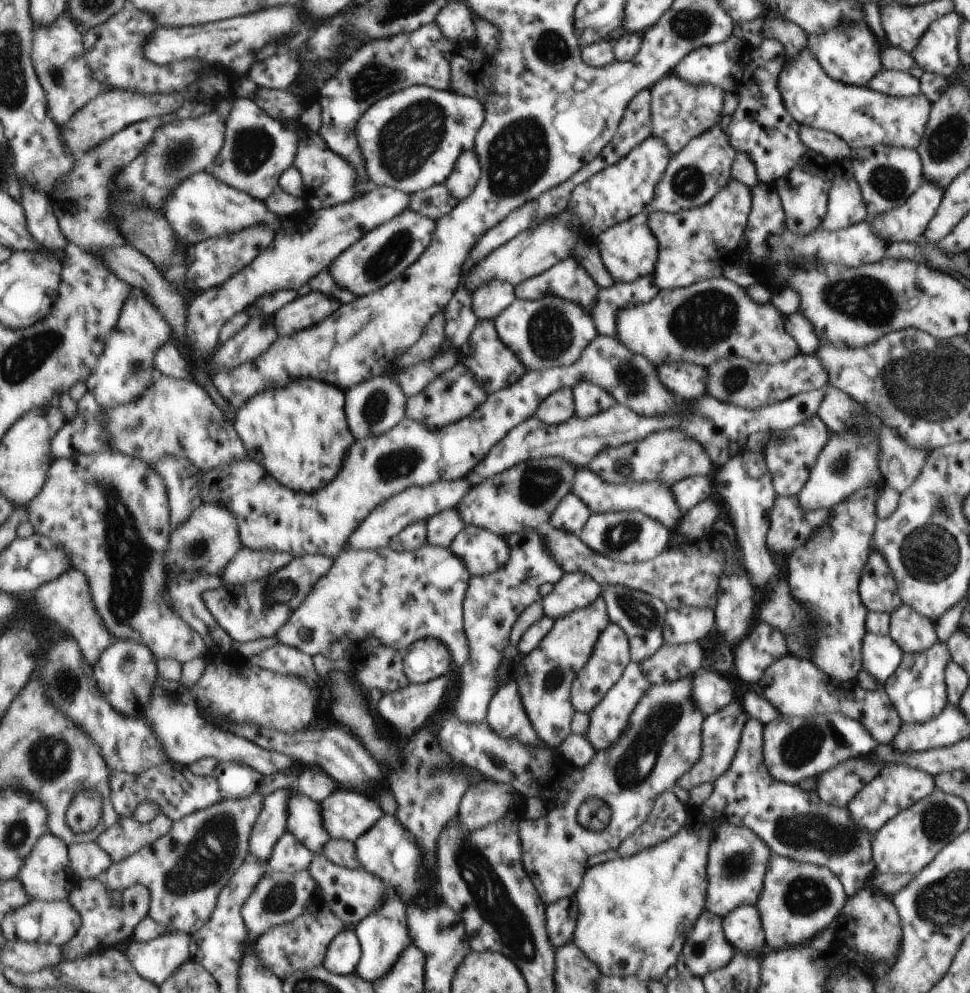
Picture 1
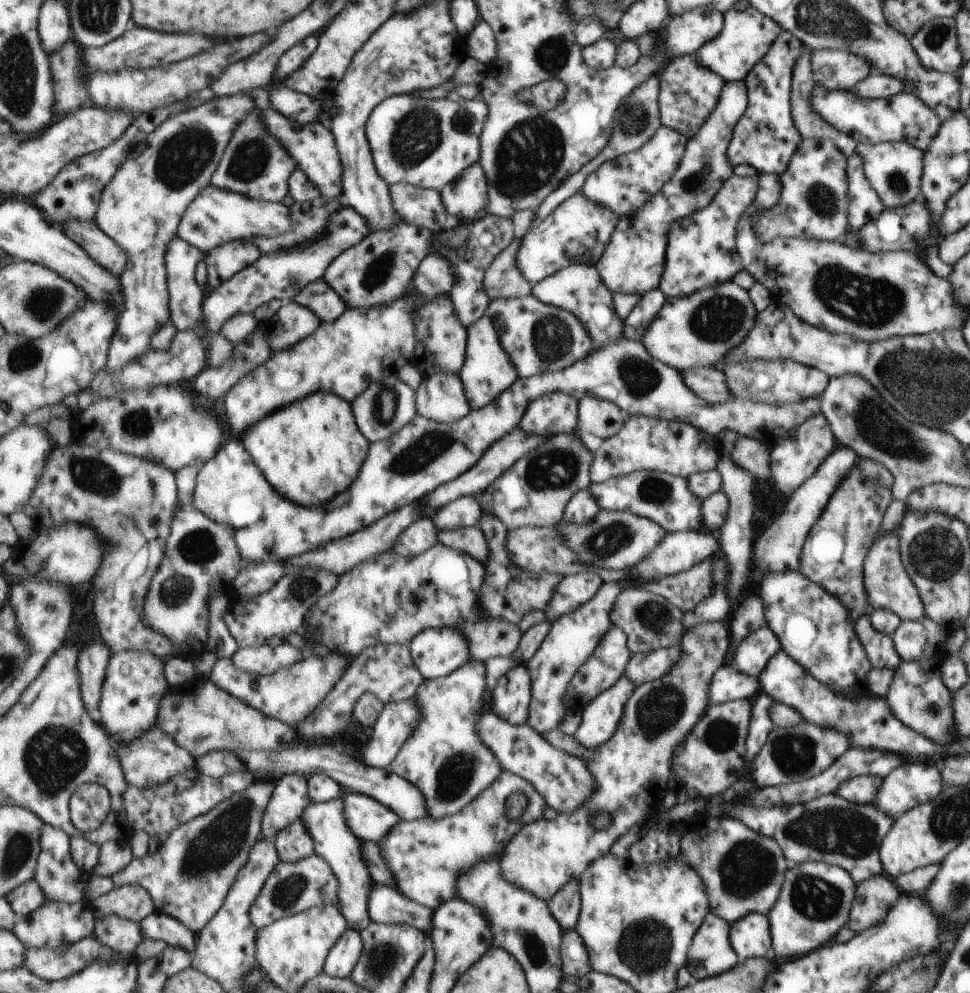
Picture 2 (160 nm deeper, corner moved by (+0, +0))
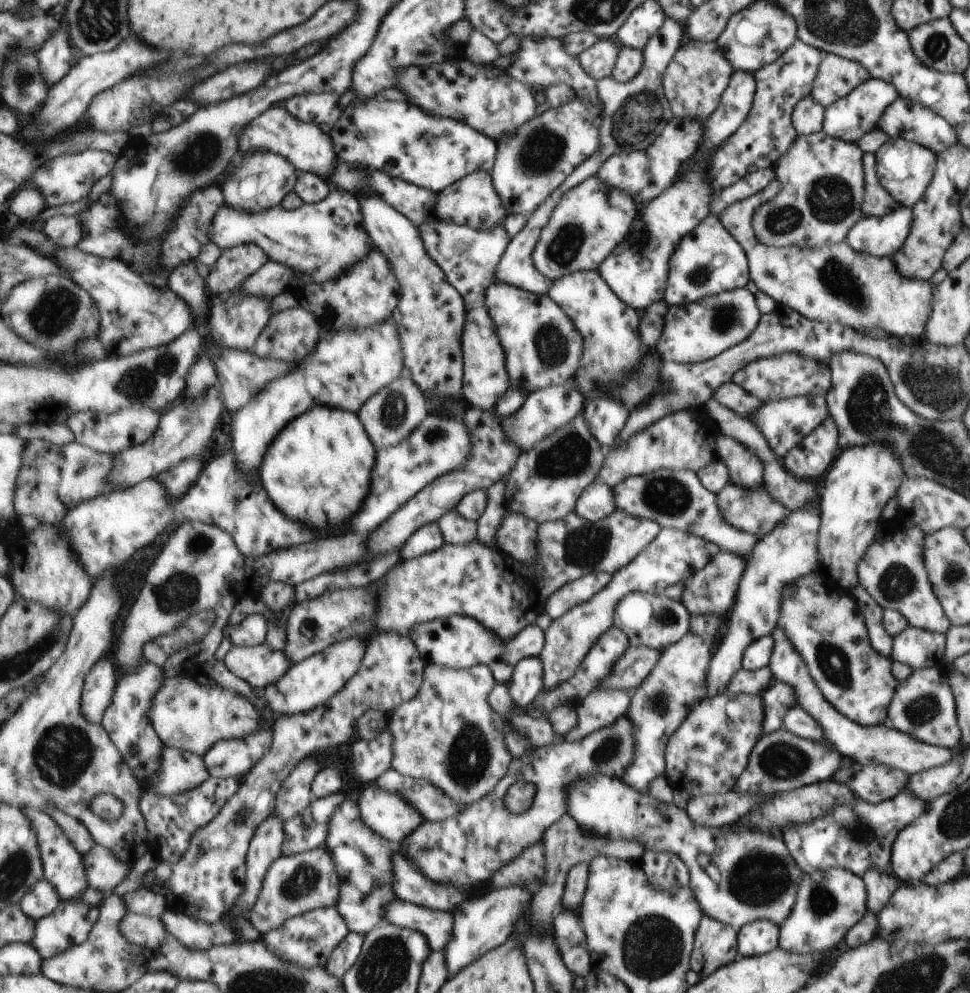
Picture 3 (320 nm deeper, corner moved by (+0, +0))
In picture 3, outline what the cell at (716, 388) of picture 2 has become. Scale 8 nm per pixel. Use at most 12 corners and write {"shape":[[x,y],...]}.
{"shape":[[732,380],[711,397],[734,416],[750,419],[763,404]]}

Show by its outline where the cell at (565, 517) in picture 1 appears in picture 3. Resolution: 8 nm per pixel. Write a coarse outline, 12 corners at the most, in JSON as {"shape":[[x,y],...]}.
{"shape":[[595,480],[573,512],[589,522],[614,512],[614,496]]}

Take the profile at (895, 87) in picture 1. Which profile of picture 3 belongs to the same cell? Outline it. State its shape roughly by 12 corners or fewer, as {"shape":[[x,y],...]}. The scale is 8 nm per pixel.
{"shape":[[871,78],[824,108],[821,131],[855,144],[898,97]]}

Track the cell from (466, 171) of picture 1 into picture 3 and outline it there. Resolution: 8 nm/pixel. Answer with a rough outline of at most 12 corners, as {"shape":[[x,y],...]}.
{"shape":[[492,174],[439,194],[437,220],[497,229],[507,210]]}

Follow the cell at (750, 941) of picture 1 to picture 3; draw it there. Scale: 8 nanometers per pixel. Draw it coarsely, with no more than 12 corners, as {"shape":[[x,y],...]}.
{"shape":[[765,919],[737,931],[739,956],[777,948],[778,927]]}

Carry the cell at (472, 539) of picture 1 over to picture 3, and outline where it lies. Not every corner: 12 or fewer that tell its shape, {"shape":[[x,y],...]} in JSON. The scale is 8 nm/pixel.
{"shape":[[456,508],[438,523],[449,544],[478,540],[478,521]]}

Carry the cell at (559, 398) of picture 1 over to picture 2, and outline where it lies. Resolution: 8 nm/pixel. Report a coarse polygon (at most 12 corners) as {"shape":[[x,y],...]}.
{"shape":[[555,391],[536,398],[519,428],[552,437],[578,424],[578,401]]}

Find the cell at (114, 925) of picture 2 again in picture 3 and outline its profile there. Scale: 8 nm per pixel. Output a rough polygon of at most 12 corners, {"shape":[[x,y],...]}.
{"shape":[[131,912],[121,930],[151,950],[166,942],[161,917]]}

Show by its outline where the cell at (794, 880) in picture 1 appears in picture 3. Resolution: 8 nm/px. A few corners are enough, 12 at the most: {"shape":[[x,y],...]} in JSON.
{"shape":[[803,873],[779,946],[837,946],[865,914],[861,877]]}

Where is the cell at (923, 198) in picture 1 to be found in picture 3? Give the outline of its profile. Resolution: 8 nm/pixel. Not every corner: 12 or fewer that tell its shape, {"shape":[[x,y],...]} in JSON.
{"shape":[[913,210],[863,216],[849,230],[855,252],[890,257],[902,248]]}

